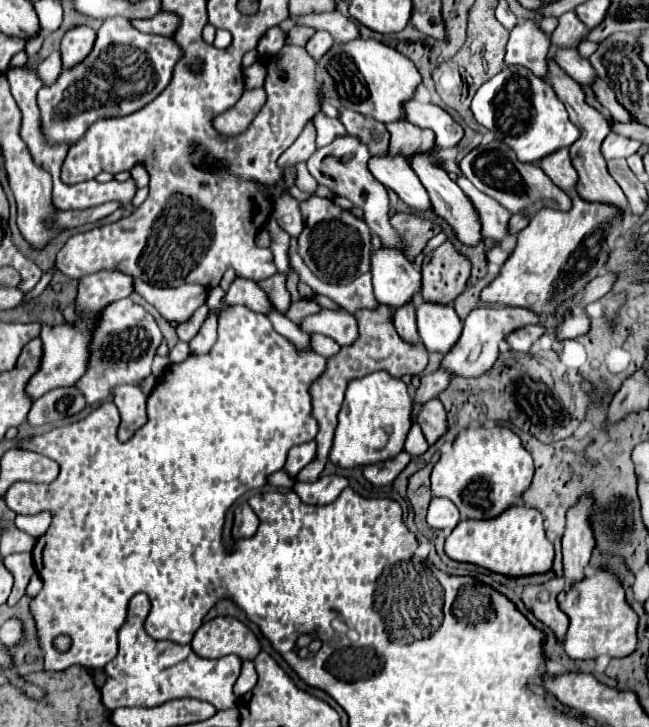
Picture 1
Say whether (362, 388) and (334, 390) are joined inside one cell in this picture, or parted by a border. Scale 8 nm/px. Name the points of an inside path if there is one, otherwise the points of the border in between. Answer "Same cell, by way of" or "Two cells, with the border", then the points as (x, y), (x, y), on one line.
Two cells, with the border (335, 430), (347, 385), (351, 384), (352, 380), (364, 378), (364, 376), (368, 376), (372, 372), (379, 371), (386, 371), (390, 376), (401, 378)

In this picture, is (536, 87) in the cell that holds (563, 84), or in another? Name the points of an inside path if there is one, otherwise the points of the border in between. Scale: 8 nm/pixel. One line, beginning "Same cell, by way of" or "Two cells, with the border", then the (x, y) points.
Two cells, with the border (552, 85), (552, 88), (556, 91), (556, 96), (566, 107), (570, 120), (578, 126), (581, 132), (580, 139), (574, 142), (569, 149)

